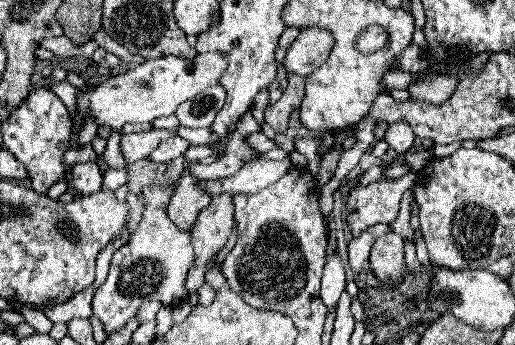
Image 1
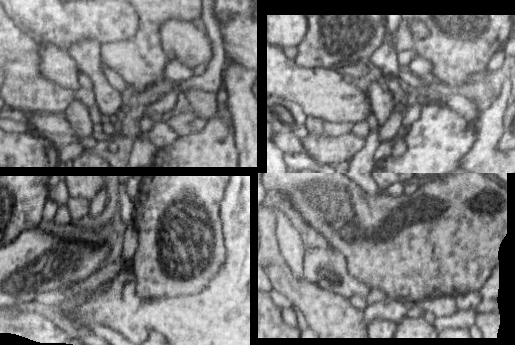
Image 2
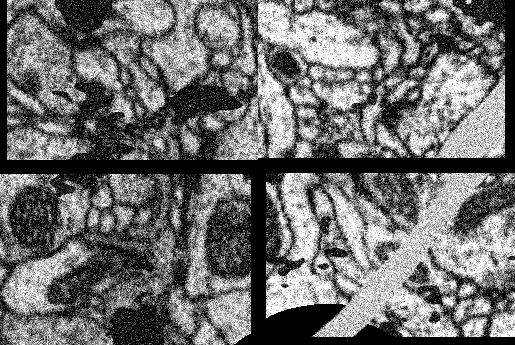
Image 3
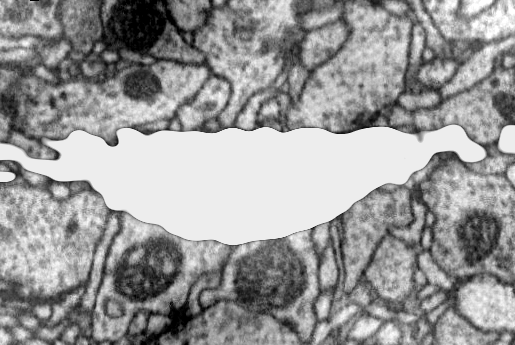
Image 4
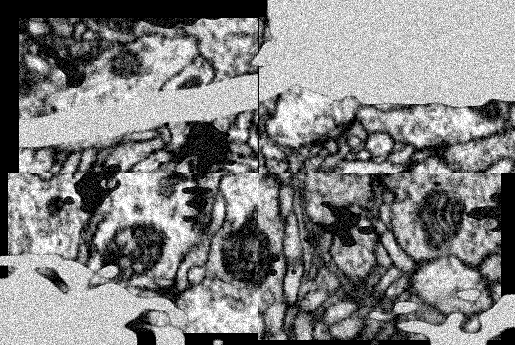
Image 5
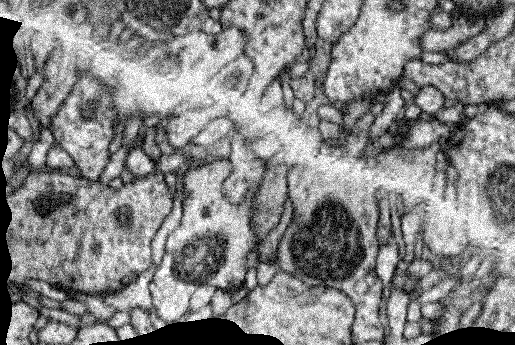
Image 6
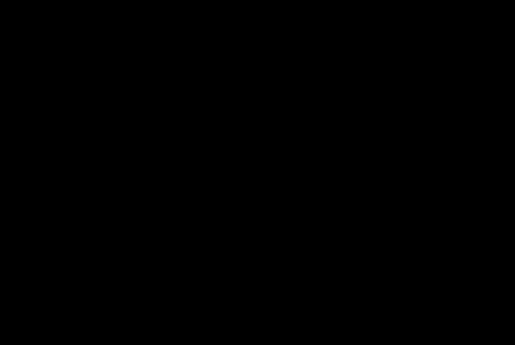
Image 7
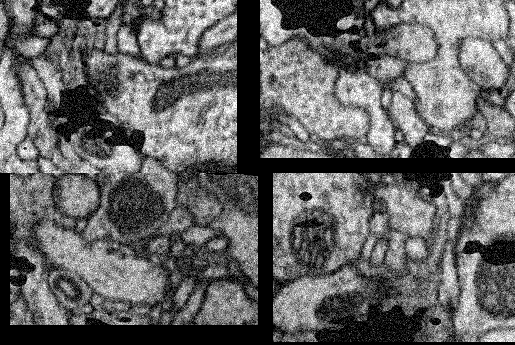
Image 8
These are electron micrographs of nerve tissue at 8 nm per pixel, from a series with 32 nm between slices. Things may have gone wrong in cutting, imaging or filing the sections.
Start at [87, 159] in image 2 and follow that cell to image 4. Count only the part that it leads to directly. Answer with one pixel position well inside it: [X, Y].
[367, 215]

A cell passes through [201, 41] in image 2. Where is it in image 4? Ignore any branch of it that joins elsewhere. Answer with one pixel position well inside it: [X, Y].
[318, 46]

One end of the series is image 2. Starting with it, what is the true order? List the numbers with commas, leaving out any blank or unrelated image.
2, 3, 8, 1, 6, 5, 4

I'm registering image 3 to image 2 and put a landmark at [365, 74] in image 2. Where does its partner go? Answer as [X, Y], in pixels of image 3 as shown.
[366, 17]

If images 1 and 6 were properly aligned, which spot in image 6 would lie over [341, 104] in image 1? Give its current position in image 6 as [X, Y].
[368, 69]

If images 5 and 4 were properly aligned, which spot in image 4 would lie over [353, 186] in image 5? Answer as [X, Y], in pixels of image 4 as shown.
[391, 205]

